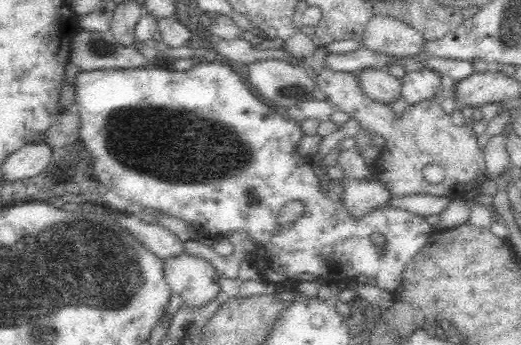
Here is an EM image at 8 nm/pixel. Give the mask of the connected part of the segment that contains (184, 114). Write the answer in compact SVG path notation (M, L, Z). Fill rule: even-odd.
M220 60L201 62L200 64L195 64L187 71L177 71L171 69L171 67L153 65L153 67L149 68L111 68L80 72L74 79L74 91L76 92L74 105L80 113L82 121L79 138L85 142L86 148L91 152L97 182L101 182L105 185L105 188L111 190L121 198L132 201L133 204L140 206L141 209L152 208L155 212L167 213L173 217L178 217L192 223L196 232L199 234L199 238L217 241L230 237L232 233L245 233L245 236L254 244L251 253L254 253L255 262L259 264L259 269L263 273L283 275L279 281L297 279L298 275L309 273L315 276L320 282L344 284L346 281L352 281L358 275L365 275L365 277L371 278L374 284L383 289L383 291L394 293L395 288L400 285L403 267L407 265L407 261L411 257L428 243L432 233L436 229L436 227L432 227L427 223L425 216L415 215L410 211L393 207L391 203L375 207L373 210L363 211L363 213L354 213L351 208L347 208L344 181L332 179L327 183L327 187L325 187L319 181L319 177L317 177L313 168L318 163L317 159L299 153L299 141L306 134L302 122L293 119L291 116L283 117L275 107L267 105L267 103L264 103L264 99L257 98L257 96L253 95L249 88L247 88L247 85L243 83L241 77L230 66L221 63ZM291 202L301 203L304 206L301 219L298 219L289 231L283 231L279 235L274 235L275 222L273 221L277 219L279 209ZM373 233L385 235L387 247L384 254L377 252L377 248L375 248L374 242L371 240Z

